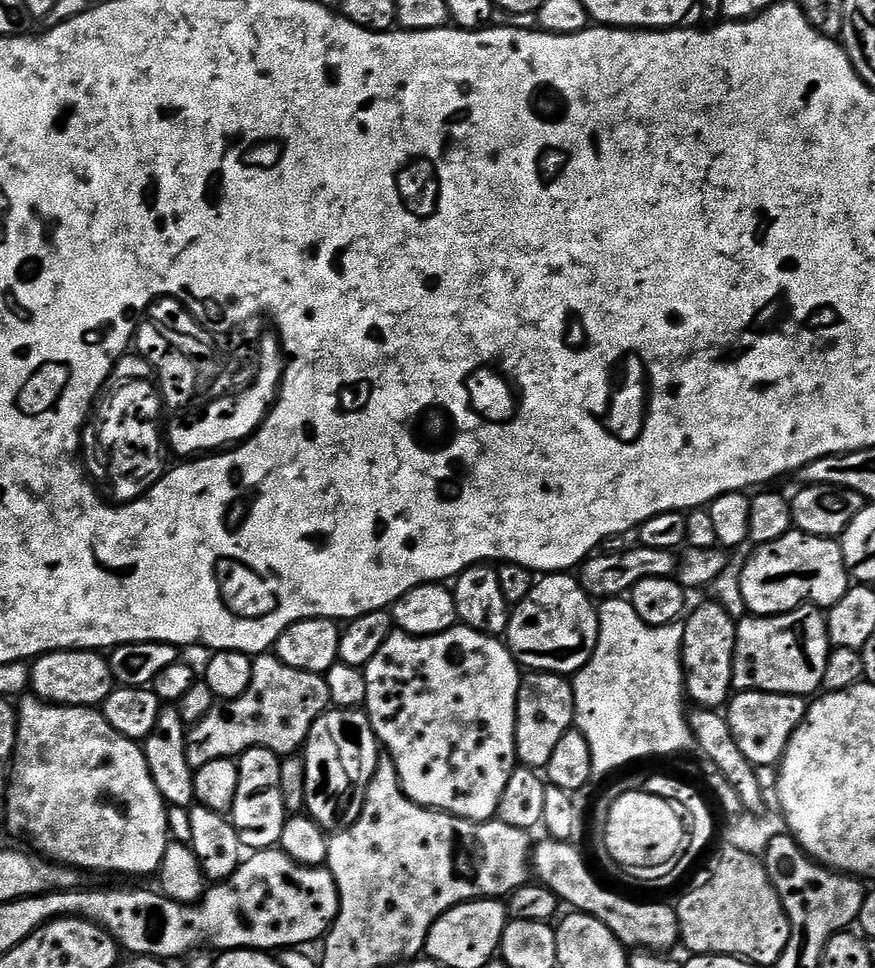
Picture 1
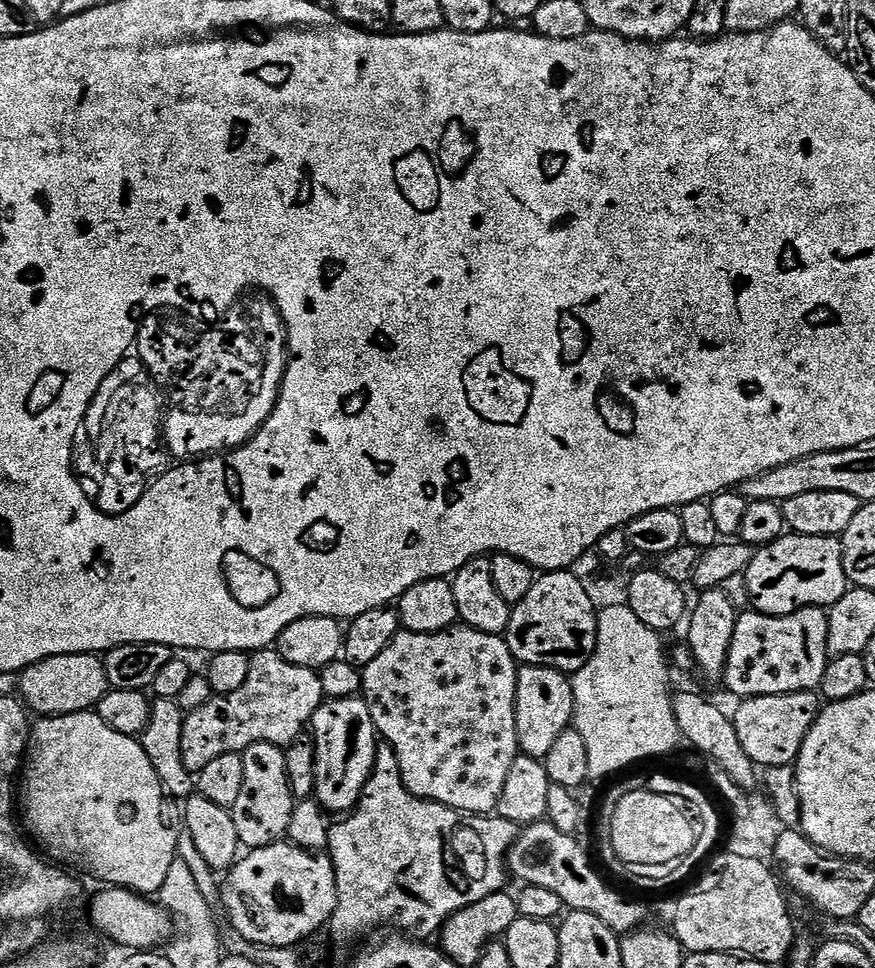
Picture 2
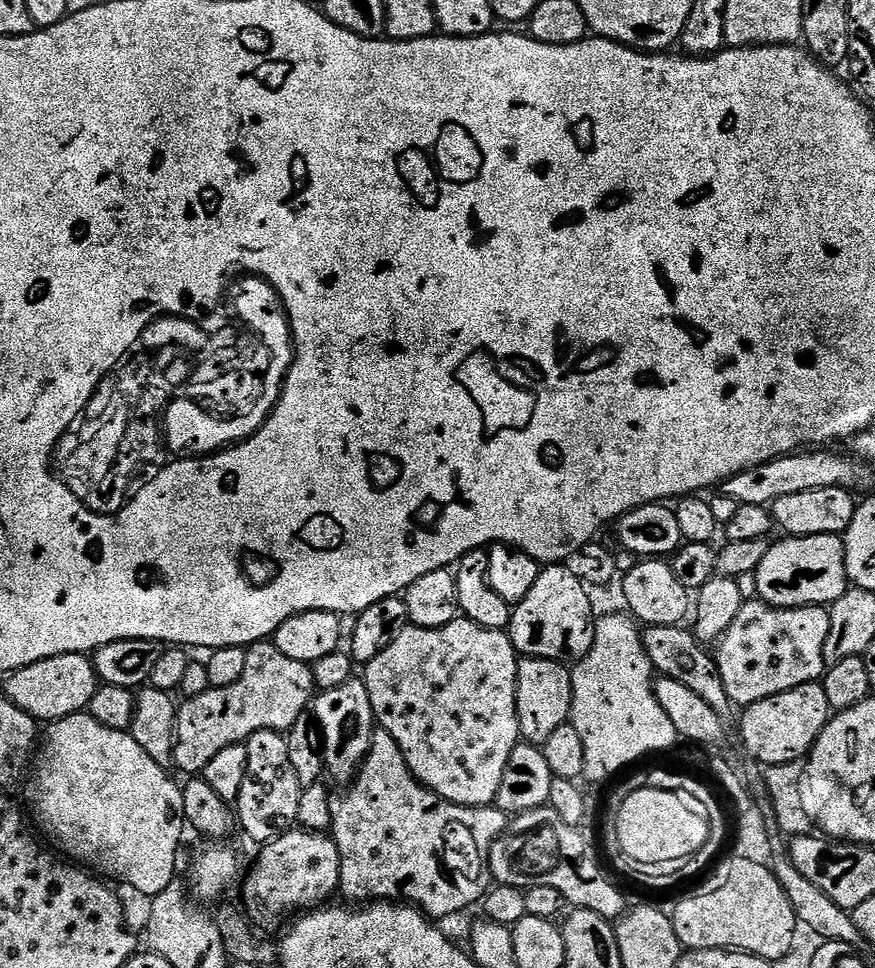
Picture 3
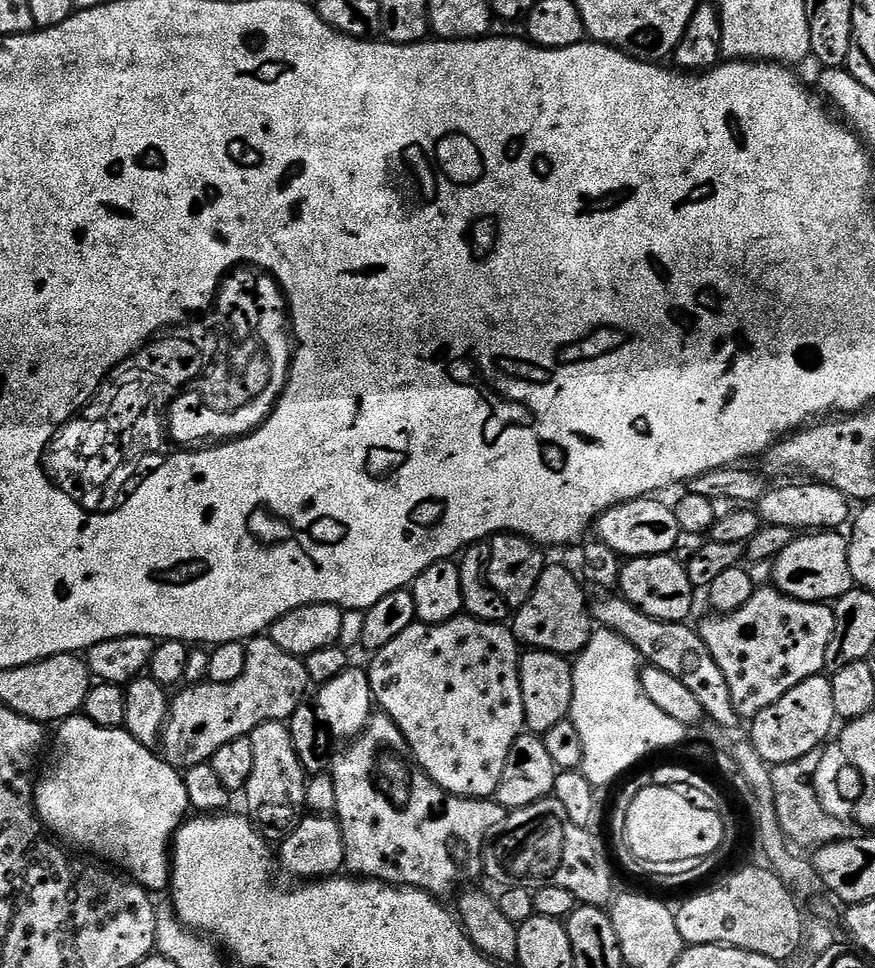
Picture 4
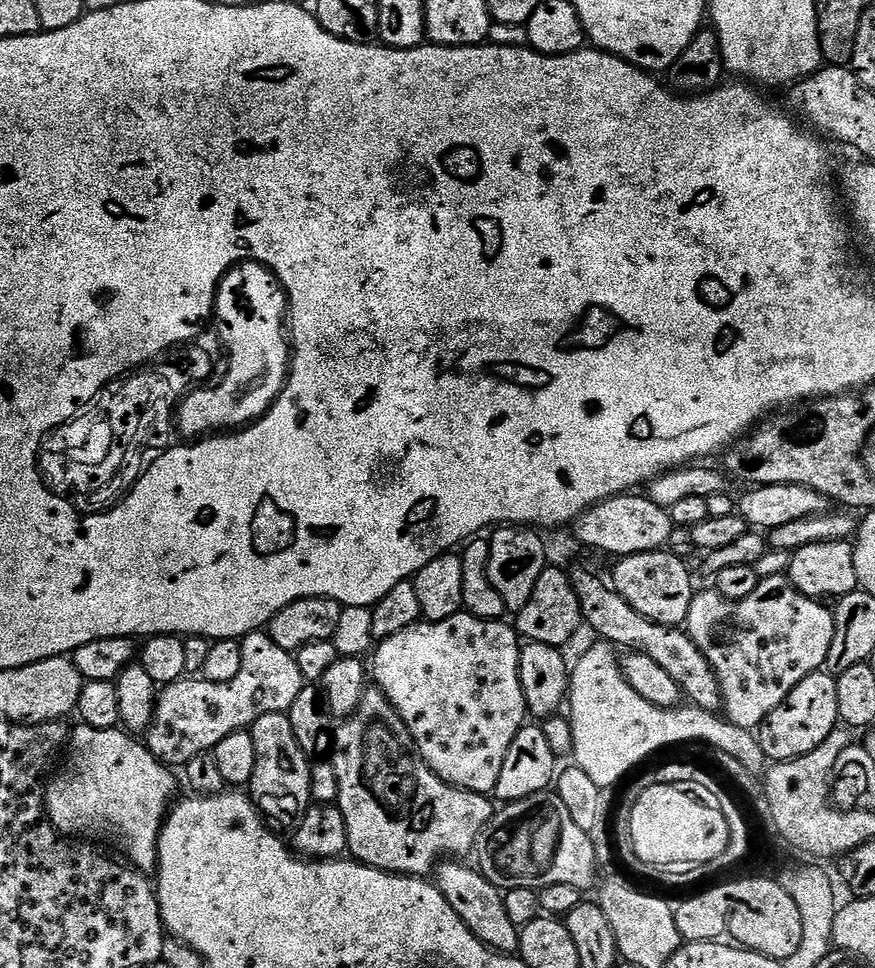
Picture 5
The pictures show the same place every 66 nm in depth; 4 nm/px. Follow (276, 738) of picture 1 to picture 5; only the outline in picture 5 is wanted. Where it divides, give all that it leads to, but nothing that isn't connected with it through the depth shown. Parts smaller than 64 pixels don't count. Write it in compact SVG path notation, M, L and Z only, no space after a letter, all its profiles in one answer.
M264 630L243 637L240 649L242 670L230 682L185 678L159 689L152 725L146 733L146 743L154 758L169 766L185 766L200 752L211 752L229 734L251 729L262 714L288 712L294 706L294 698L306 686L295 655L282 650Z

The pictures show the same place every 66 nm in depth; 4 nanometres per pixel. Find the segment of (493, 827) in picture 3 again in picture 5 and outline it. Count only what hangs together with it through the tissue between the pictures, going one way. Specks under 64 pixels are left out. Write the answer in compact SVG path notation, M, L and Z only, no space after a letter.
M379 688L365 691L351 716L335 729L330 759L338 774L336 804L346 818L348 852L351 859L369 864L383 872L397 872L399 876L427 877L438 861L449 852L449 857L464 858L477 847L480 832L490 821L494 804L483 792L471 792L447 784L417 754L416 743L398 710L384 697Z

